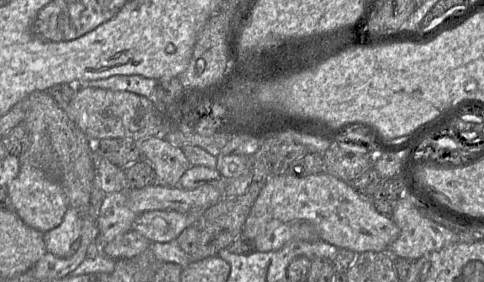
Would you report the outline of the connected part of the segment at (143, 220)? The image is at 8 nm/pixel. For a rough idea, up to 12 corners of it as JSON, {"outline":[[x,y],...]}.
{"outline":[[145,211],[133,230],[152,243],[175,241],[200,212]]}

